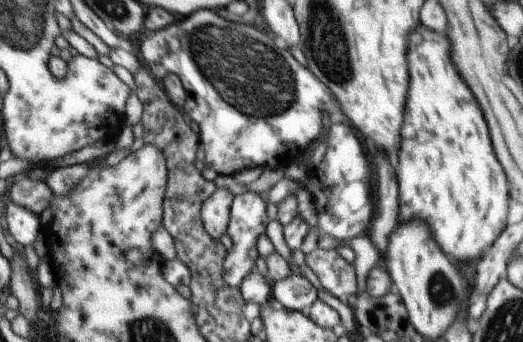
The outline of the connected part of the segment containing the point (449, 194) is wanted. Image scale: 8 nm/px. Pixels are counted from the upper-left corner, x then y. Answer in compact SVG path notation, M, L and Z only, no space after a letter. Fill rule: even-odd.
M421 24L407 38L409 88L403 124L399 130L401 142L395 172L399 184L399 218L427 220L427 224L435 228L435 240L439 240L443 252L463 262L479 258L483 248L493 244L493 240L503 230L507 216L507 180L493 154L479 104L467 84L459 78L449 54L449 40L437 32L427 30Z

